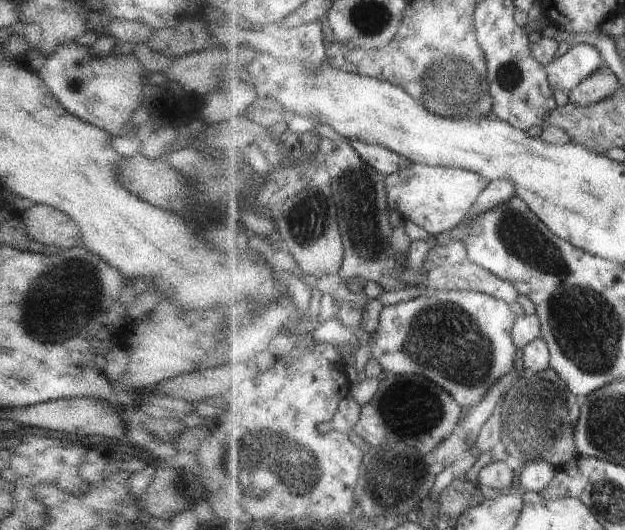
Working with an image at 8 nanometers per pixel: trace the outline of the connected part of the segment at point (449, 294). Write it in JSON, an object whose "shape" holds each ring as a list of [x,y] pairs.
{"shape":[[[430,289],[413,299],[381,310],[374,335],[368,341],[371,357],[375,357],[385,374],[419,375],[440,384],[467,410],[477,406],[503,374],[512,371],[517,352],[512,328],[518,316],[503,299],[469,289]]]}

